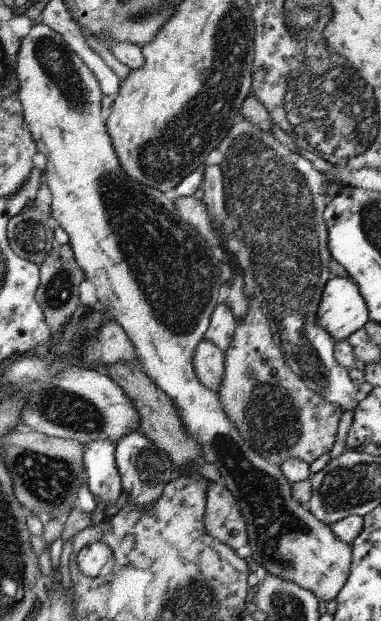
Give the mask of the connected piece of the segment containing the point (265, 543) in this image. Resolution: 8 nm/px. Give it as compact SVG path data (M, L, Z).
M39 23L32 25L32 28L27 36L21 38L20 41L20 52L18 52L18 58L16 58L16 72L19 80L20 92L18 92L16 98L21 103L20 112L23 114L23 120L25 125L28 127L29 133L32 135L33 141L36 143L37 151L42 152L46 156L46 168L43 170L43 180L48 186L52 194L51 216L56 219L59 226L64 229L64 232L70 237L70 248L74 253L76 262L80 265L86 278L94 284L96 289L96 296L98 302L105 308L108 318L114 319L122 328L124 332L128 334L130 342L136 350L136 356L138 356L139 366L142 367L143 371L154 381L156 386L159 386L168 396L170 400L176 404L178 412L180 412L180 418L182 418L182 424L188 432L188 436L196 438L202 447L202 460L211 462L218 466L220 474L222 474L222 483L232 493L232 496L238 501L242 516L245 518L248 544L251 548L251 557L259 564L266 568L267 571L272 572L280 576L282 579L292 580L298 586L304 589L312 591L318 598L322 598L326 603L336 600L336 596L340 594L342 586L346 584L348 576L350 576L350 565L352 562L351 545L342 542L336 534L334 534L331 527L319 521L315 516L310 507L303 507L292 494L291 483L284 476L281 466L272 464L268 459L262 458L258 452L254 452L246 441L240 436L238 429L234 426L234 422L228 418L226 412L220 404L220 397L214 390L208 390L196 376L194 372L194 364L192 364L192 356L194 356L194 350L198 346L198 340L204 338L204 332L208 330L210 324L210 317L218 304L218 290L222 286L222 280L220 279L220 266L221 259L215 250L206 240L203 240L203 236L197 230L194 230L190 224L187 224L185 220L182 220L176 212L176 206L174 202L171 202L171 196L162 192L161 190L154 189L144 184L139 184L136 181L130 180L126 182L126 174L124 170L120 168L119 158L114 150L112 140L107 130L107 122L104 122L101 112L101 102L103 98L103 92L100 88L100 84L96 75L92 70L86 66L85 62L64 42L64 38L57 32L54 32L52 28L48 28L46 24Z

